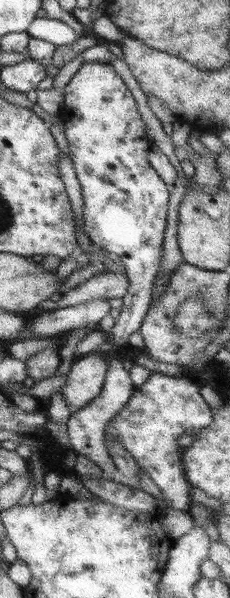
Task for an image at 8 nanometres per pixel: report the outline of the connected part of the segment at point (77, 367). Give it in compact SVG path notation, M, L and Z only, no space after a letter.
M93 352L76 356L61 388L61 395L70 413L89 405L103 387L107 375L106 353Z

